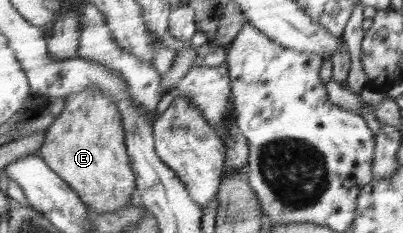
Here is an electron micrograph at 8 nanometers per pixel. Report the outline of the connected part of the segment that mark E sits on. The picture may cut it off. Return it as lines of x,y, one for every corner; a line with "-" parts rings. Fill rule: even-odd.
90,86
82,92
68,94
64,99
66,99
64,110
52,122
52,126
48,126
44,142
36,153
46,161
46,164
59,178
62,178
63,182
78,193
79,199
86,203
90,210
98,214
106,214
132,204
133,199
137,199
136,178
130,166
122,116
120,116
116,102
108,94
102,94
96,86

